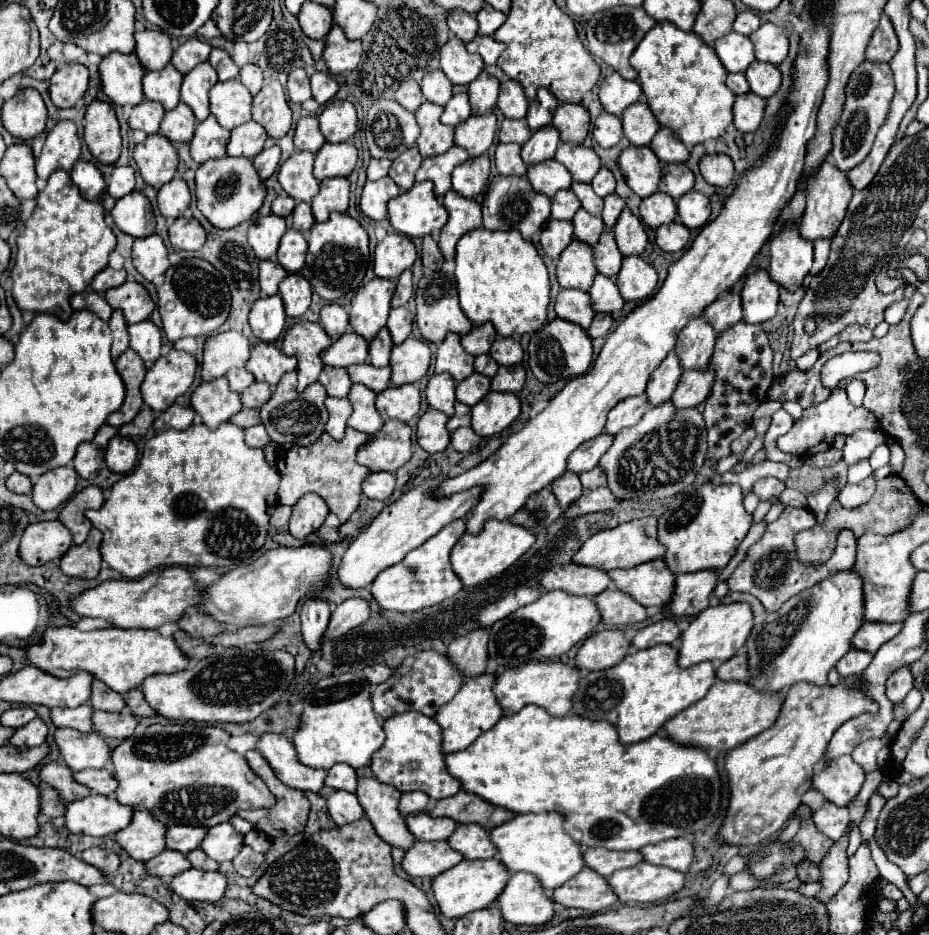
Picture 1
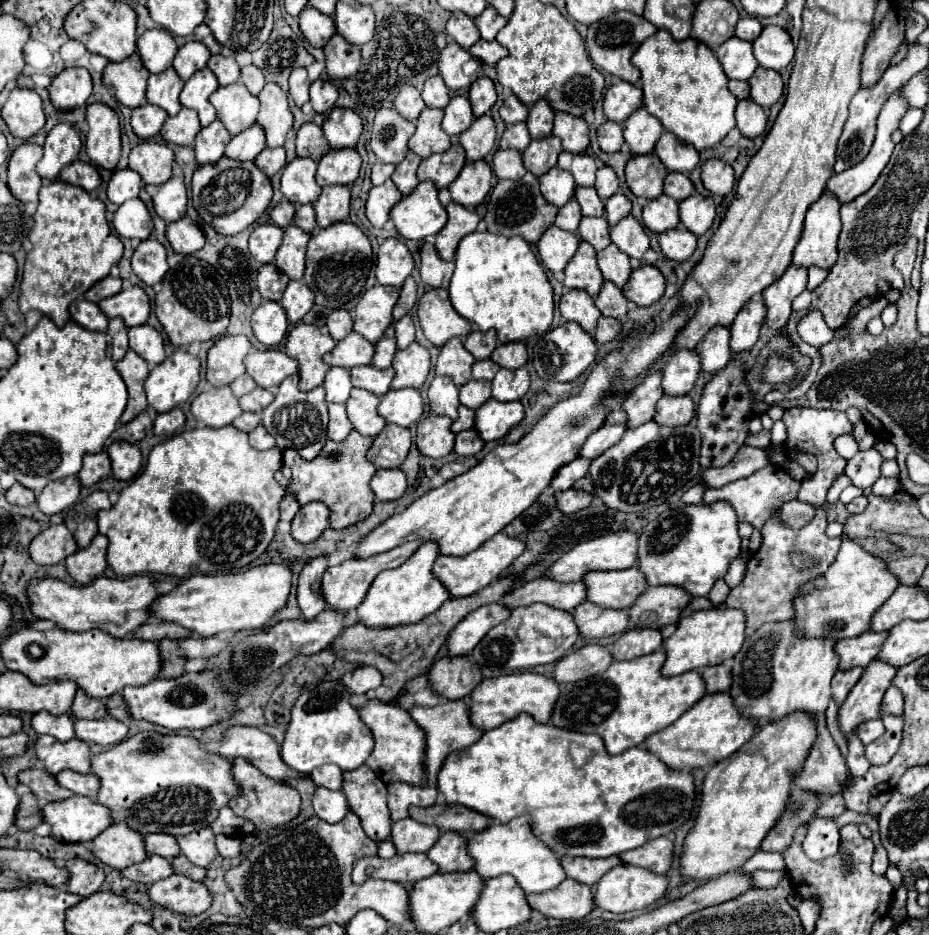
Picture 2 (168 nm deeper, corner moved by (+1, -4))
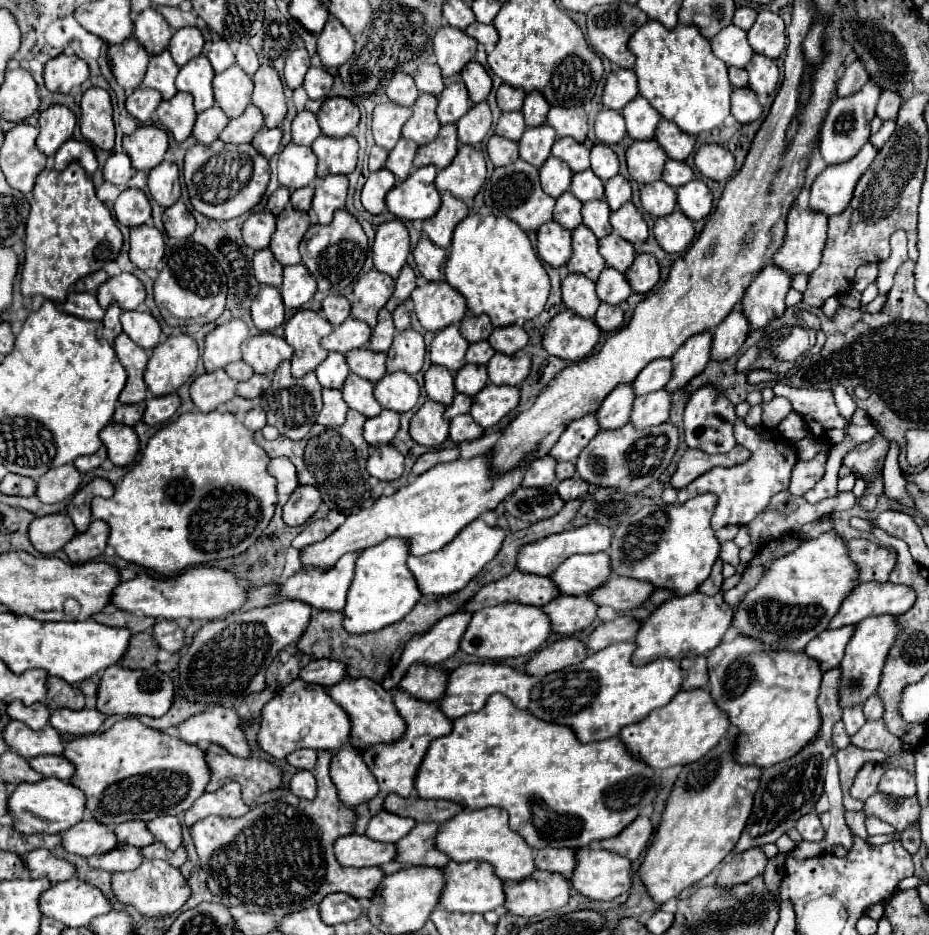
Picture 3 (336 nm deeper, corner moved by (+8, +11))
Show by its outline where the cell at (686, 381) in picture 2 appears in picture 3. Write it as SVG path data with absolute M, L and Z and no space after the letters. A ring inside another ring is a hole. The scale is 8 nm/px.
M655 359L651 361L631 383L635 397L641 397L645 393L653 393L665 387L671 373L671 359Z

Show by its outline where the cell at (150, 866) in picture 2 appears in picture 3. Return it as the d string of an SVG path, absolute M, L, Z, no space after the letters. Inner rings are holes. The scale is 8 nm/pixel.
M125 845L125 847L113 849L113 851L103 853L103 855L87 857L87 863L93 869L103 869L103 871L115 873L115 871L133 871L133 869L137 869L137 865L143 863L143 857L141 857L137 847Z

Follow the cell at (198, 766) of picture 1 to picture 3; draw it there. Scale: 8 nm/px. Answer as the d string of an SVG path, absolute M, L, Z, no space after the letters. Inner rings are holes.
M135 717L117 721L109 731L85 735L65 743L63 755L75 767L71 785L79 787L85 793L87 815L103 825L117 825L123 821L147 823L159 815L181 815L189 809L189 805L193 805L199 799L199 795L205 791L205 785L211 779L209 767L205 763L205 751L177 737L161 735L159 731L139 723Z

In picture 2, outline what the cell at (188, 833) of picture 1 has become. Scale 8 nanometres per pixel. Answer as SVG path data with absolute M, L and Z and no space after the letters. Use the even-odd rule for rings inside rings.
M148 834L144 836L144 844L146 844L146 850L148 850L148 856L152 854L158 854L166 860L172 860L180 854L180 846L176 846L176 838L170 836L170 834Z

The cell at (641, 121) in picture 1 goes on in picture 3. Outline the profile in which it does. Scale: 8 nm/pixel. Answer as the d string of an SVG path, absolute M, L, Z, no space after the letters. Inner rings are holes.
M637 95L629 105L625 105L623 117L627 123L629 137L637 139L637 141L653 139L653 133L661 119L661 115L641 95Z

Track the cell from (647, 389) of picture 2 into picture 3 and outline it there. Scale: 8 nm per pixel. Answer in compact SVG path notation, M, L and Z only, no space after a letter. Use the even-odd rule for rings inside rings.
M619 385L609 393L605 403L595 413L597 421L601 423L601 431L613 431L621 429L629 421L629 411L635 401L633 387L631 385Z

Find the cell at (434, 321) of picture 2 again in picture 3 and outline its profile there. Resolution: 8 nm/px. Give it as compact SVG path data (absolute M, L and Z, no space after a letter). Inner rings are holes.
M431 281L423 287L417 287L411 293L415 303L415 315L423 329L427 331L441 331L447 325L459 323L465 313L465 297L457 293L447 281Z

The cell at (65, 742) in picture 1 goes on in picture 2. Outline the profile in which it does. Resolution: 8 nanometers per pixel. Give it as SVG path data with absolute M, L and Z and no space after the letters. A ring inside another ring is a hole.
M40 736L36 742L36 754L38 760L44 762L46 770L54 776L66 768L80 774L88 774L92 766L90 746L84 744L84 740L76 738L62 744L58 740L52 740L52 736Z

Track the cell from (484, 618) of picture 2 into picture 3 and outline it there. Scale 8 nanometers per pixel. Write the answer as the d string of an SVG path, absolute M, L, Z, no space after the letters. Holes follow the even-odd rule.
M457 611L437 621L437 625L433 625L433 629L429 629L427 633L413 637L401 653L401 665L397 665L397 669L391 669L389 677L385 677L385 683L381 683L383 689L391 691L393 687L397 687L401 677L415 663L439 665L447 657L451 657L459 649L461 635L465 633L469 621L471 621L469 613Z

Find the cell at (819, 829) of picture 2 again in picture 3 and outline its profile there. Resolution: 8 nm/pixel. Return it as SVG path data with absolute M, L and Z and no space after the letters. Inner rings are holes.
M815 811L807 813L805 817L801 817L801 819L797 821L795 829L801 833L801 837L803 837L805 841L821 841L823 835L825 835L825 831L823 831L823 827L821 827L821 821L819 821L819 815L817 815Z

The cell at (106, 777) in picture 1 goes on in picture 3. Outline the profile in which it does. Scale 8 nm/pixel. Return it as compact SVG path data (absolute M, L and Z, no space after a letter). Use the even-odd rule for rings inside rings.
M41 755L41 757L35 757L29 761L29 765L41 773L43 777L57 777L61 781L69 781L75 773L73 765L65 759L65 757L59 757L59 755Z

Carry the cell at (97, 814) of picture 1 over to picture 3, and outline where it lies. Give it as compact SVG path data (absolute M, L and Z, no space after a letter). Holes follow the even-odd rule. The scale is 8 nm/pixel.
M41 779L37 783L21 783L9 797L9 815L13 817L13 829L25 835L33 833L63 833L77 825L85 813L85 795L61 779Z

